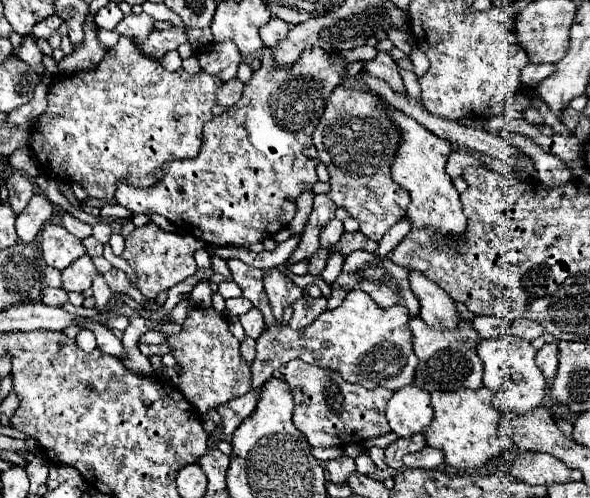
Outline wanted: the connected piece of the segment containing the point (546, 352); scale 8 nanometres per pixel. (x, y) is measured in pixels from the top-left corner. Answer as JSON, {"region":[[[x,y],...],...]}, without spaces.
{"region":[[[544,344],[544,346],[538,350],[536,364],[538,364],[538,368],[542,370],[542,374],[544,374],[546,380],[554,378],[556,368],[558,368],[558,346],[556,346],[556,344]]]}

